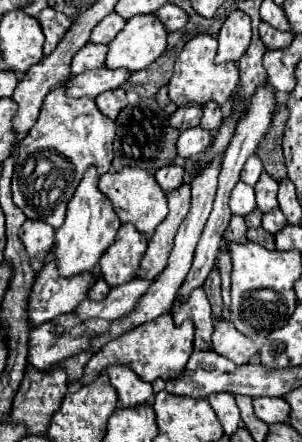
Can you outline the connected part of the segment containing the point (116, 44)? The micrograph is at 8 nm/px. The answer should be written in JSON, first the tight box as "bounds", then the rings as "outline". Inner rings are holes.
{"bounds":[105,16,167,72],"outline":[[[133,16],[115,40],[107,44],[105,68],[139,72],[155,62],[167,46],[167,30],[157,16]]]}

